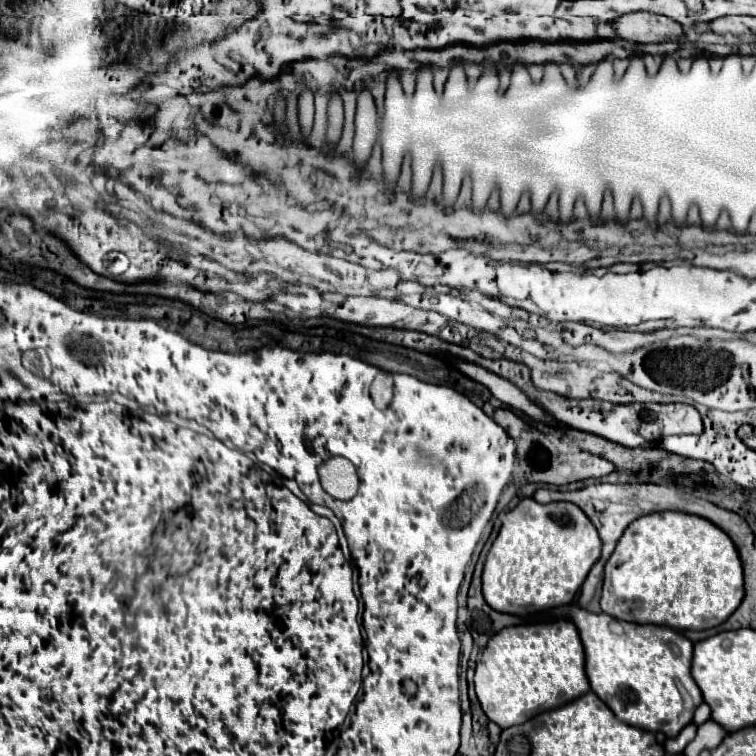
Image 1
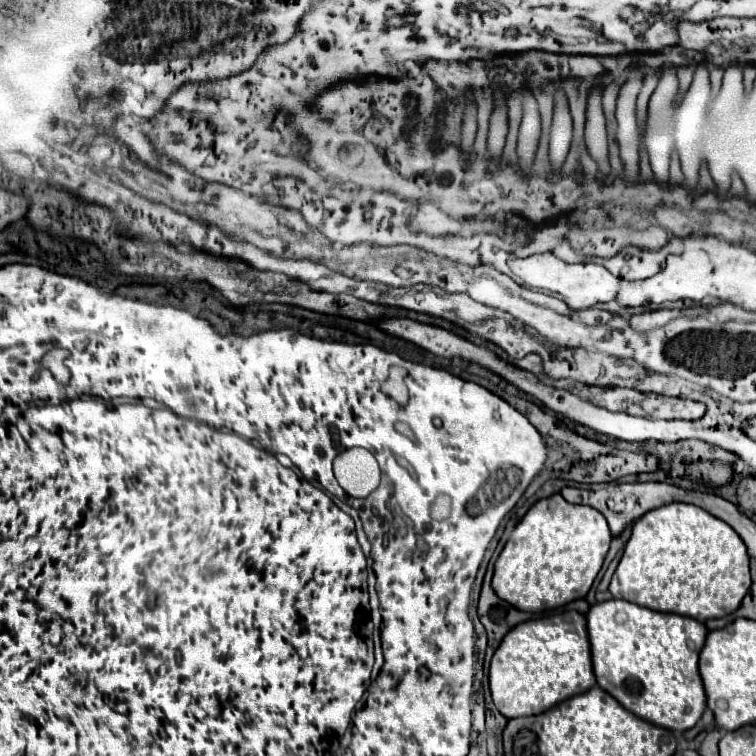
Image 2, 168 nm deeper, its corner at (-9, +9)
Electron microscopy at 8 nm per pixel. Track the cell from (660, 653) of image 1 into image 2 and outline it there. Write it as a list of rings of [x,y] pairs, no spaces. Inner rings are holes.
[[[607,600],[591,606],[587,612],[587,630],[596,682],[623,708],[651,724],[679,732],[685,732],[699,722],[703,710],[707,708],[707,696],[697,668],[699,652],[707,638],[705,624],[679,614],[661,614],[623,600]]]

